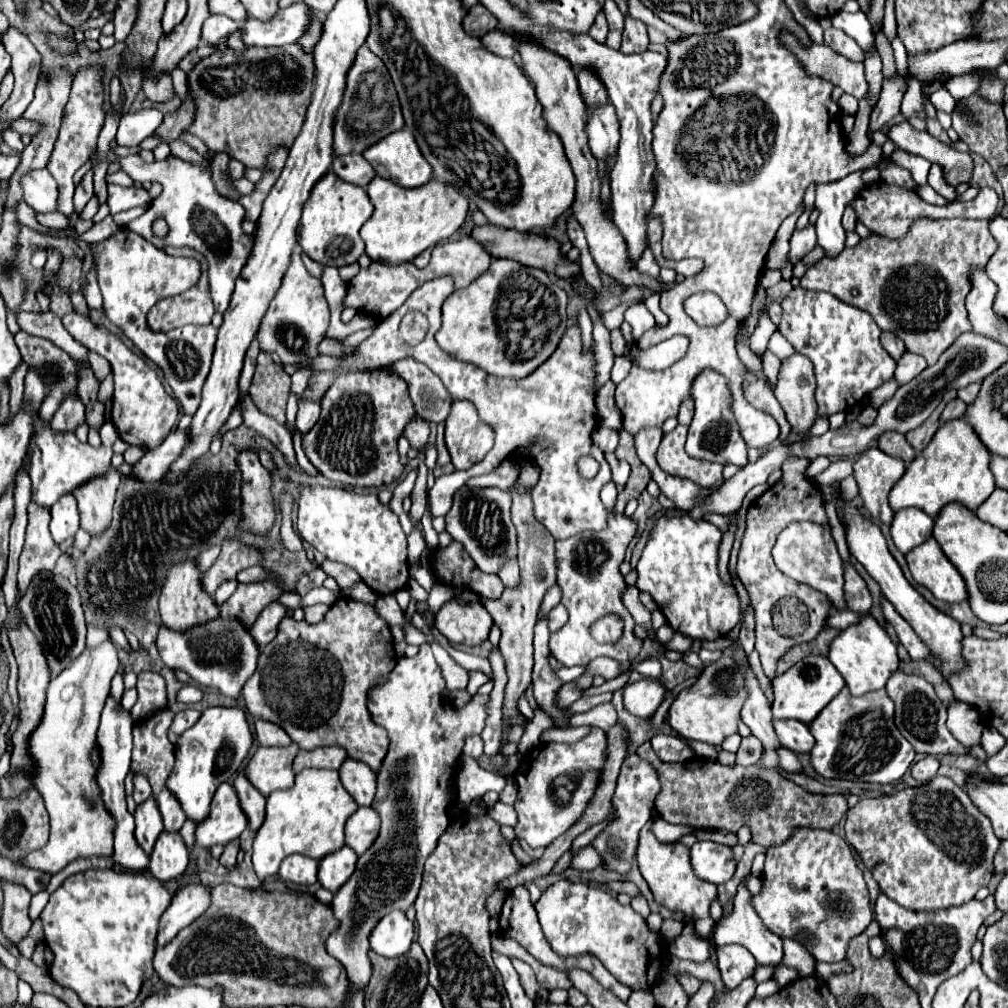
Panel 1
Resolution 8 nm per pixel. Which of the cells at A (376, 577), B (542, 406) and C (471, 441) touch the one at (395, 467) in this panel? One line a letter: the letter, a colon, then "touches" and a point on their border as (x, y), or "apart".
A: touches (344, 486)
B: touches (351, 373)
C: apart

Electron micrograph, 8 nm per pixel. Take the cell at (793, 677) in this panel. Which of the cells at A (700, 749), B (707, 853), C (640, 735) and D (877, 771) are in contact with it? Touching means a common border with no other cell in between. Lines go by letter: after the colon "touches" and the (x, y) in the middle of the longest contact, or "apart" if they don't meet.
A: apart
B: apart
C: apart
D: touches (828, 703)

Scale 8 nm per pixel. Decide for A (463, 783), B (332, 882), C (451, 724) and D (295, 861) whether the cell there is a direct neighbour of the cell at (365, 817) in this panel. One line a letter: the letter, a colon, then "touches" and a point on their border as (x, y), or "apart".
A: apart
B: touches (351, 849)
C: touches (378, 830)
D: apart

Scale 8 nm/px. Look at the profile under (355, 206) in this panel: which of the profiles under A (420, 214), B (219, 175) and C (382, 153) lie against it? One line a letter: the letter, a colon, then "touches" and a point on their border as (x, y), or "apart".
A: touches (366, 220)
B: apart
C: apart

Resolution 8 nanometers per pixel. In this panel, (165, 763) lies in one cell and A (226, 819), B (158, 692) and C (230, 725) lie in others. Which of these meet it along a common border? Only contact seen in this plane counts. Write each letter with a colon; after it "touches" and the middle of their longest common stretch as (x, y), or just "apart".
A: apart
B: touches (151, 715)
C: touches (173, 765)

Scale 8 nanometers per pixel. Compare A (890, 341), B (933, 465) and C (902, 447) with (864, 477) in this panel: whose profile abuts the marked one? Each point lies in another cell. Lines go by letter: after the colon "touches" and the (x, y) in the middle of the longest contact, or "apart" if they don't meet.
A: apart
B: touches (893, 487)
C: touches (890, 455)

